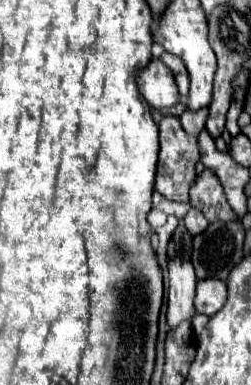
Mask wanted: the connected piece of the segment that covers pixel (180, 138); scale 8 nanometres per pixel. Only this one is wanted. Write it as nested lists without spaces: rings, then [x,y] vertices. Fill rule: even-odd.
[[[163,116],[159,122],[159,162],[157,162],[155,190],[163,194],[167,200],[189,202],[189,188],[191,182],[195,180],[197,160],[199,160],[197,138],[189,136],[175,116]]]

